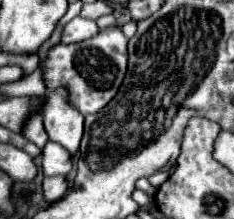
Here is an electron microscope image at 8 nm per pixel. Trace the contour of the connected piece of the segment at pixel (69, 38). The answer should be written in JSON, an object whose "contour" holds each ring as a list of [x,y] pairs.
{"contour":[[[76,16],[74,20],[70,20],[64,26],[62,44],[78,44],[78,42],[84,42],[88,38],[94,38],[94,34],[98,34],[96,22],[94,20],[86,20],[82,16]]]}

